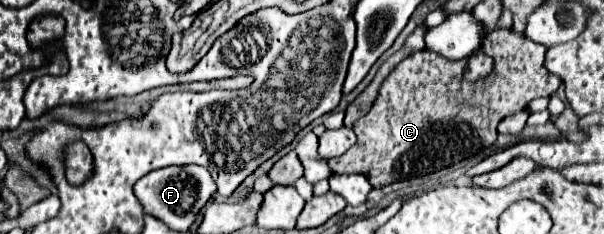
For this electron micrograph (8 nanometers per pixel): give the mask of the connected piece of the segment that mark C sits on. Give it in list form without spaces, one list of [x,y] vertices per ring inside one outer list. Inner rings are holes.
[[[496,28],[486,36],[482,44],[484,52],[494,58],[494,72],[488,78],[472,84],[462,80],[462,66],[466,60],[450,62],[430,50],[420,50],[402,60],[394,68],[394,72],[384,80],[372,110],[364,118],[356,120],[356,124],[352,126],[358,136],[358,142],[342,156],[330,158],[330,170],[334,174],[364,174],[368,176],[368,182],[374,188],[382,188],[386,184],[408,180],[414,176],[426,176],[430,172],[452,166],[464,158],[470,158],[472,154],[490,146],[498,136],[496,126],[500,120],[524,110],[534,98],[554,94],[560,86],[560,78],[544,68],[546,48],[530,42],[526,36],[518,36],[512,30]]]

